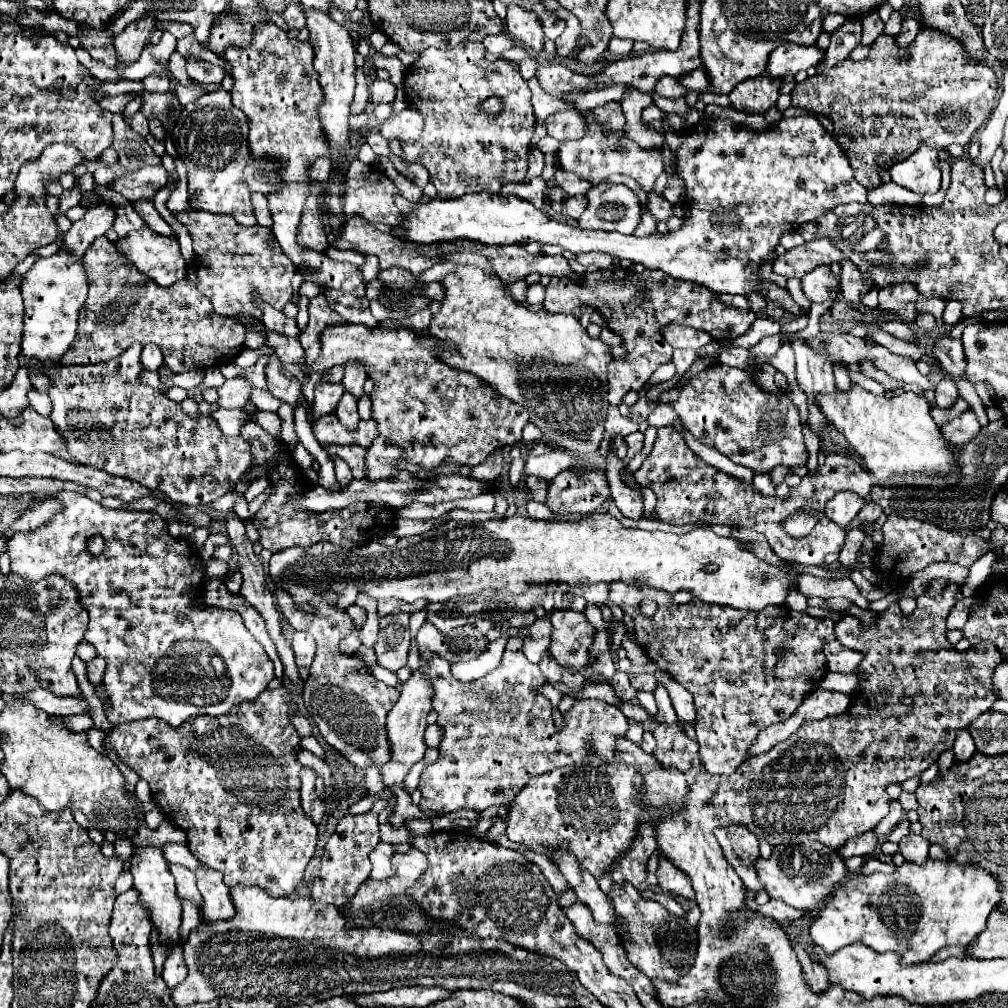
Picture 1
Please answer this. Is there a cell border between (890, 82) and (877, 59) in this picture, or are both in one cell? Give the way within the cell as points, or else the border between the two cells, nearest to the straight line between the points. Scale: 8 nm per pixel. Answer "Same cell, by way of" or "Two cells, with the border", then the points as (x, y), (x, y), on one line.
Same cell, by way of (886, 69)

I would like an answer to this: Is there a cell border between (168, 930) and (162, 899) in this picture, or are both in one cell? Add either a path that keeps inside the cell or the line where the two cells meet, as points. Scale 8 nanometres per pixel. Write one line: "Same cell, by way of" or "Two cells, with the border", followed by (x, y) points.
Same cell, by way of (168, 915)

